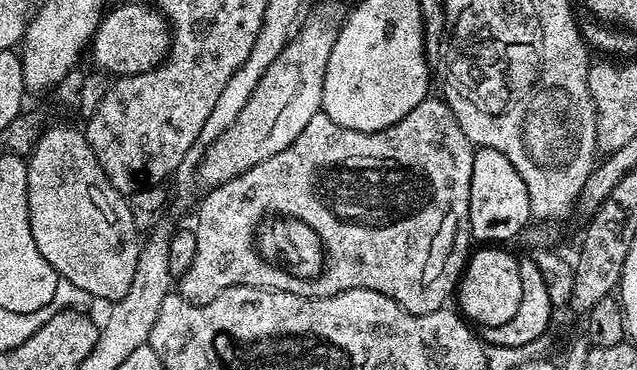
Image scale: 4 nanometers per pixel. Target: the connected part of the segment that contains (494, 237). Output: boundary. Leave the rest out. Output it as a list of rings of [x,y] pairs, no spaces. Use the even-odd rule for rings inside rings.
[[[478,148],[471,167],[471,203],[469,204],[469,231],[477,243],[509,243],[531,221],[527,183],[515,171],[511,159],[494,149]]]

